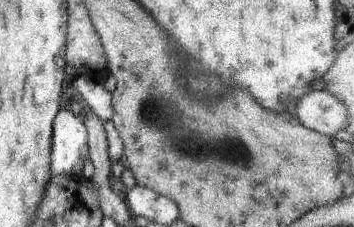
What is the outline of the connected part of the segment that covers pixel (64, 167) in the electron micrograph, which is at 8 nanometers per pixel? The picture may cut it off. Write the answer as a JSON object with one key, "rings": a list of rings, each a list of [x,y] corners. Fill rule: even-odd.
{"rings":[[[72,111],[58,112],[54,120],[52,152],[50,152],[51,176],[82,176],[84,160],[90,156],[86,127],[82,117]]]}

